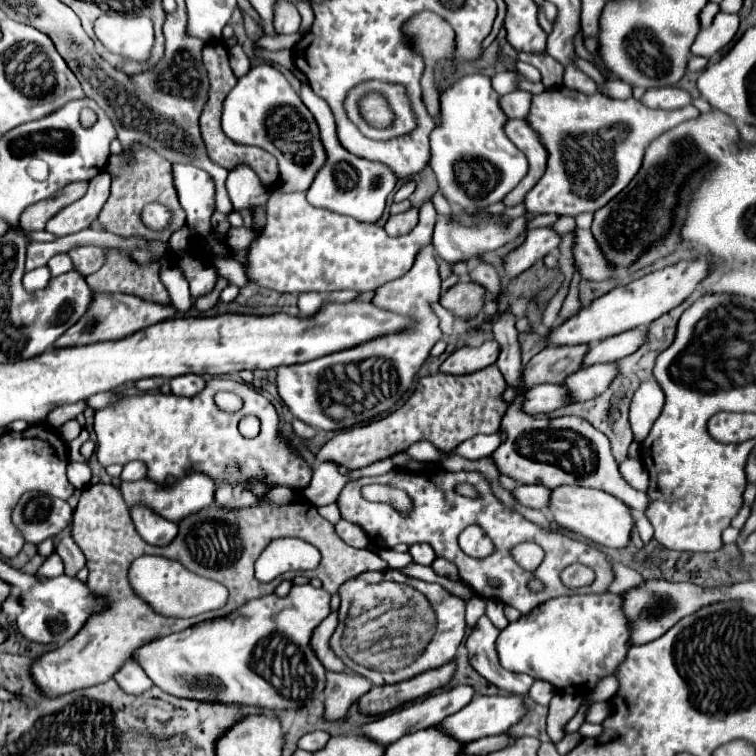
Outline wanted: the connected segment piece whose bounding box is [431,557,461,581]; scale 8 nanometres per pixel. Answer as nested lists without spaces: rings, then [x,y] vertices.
[[[437,557],[435,561],[433,561],[433,571],[437,573],[437,575],[441,575],[441,577],[447,577],[447,579],[457,579],[457,581],[461,581],[461,577],[459,577],[459,571],[457,571],[457,567],[455,567],[455,563],[451,563],[451,561],[447,561],[447,559],[443,559],[443,557]]]

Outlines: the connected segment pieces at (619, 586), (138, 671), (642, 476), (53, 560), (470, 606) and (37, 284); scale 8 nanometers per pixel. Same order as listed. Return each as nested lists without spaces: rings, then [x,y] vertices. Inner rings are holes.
[[[613,565],[613,571],[615,571],[615,581],[609,587],[609,591],[615,595],[625,595],[625,591],[631,591],[633,587],[645,583],[645,579],[635,569],[629,569],[625,565]]]
[[[133,659],[133,661],[127,661],[117,673],[115,673],[115,681],[119,683],[119,687],[125,691],[125,693],[133,693],[133,695],[139,695],[139,693],[145,693],[153,681],[145,675],[145,671],[139,667],[139,663]]]
[[[627,455],[627,459],[621,463],[621,475],[623,475],[623,477],[629,481],[629,485],[633,485],[635,489],[639,489],[639,491],[645,491],[645,489],[647,489],[647,483],[649,483],[649,479],[647,479],[647,469],[645,469],[645,465],[643,465],[639,459]]]
[[[53,553],[53,555],[41,565],[41,569],[37,571],[37,575],[43,575],[43,577],[57,577],[57,575],[63,573],[63,569],[65,569],[65,565],[63,565],[61,557],[59,557],[57,553]]]
[[[473,595],[473,599],[467,599],[467,601],[465,601],[465,607],[467,607],[467,617],[465,617],[465,621],[467,621],[469,627],[473,627],[473,625],[477,623],[477,619],[485,614],[485,599]]]
[[[37,267],[33,271],[27,271],[25,277],[23,277],[23,285],[27,291],[37,291],[37,289],[43,289],[51,279],[51,273],[47,267]]]

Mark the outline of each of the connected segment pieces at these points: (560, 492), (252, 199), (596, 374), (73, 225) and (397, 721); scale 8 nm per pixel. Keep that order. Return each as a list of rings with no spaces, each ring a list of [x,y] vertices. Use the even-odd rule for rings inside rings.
[[[577,485],[557,487],[551,493],[549,509],[553,511],[553,521],[559,527],[579,533],[585,539],[591,539],[603,547],[615,547],[615,549],[629,545],[631,529],[633,529],[631,509],[625,503],[621,503],[621,499],[617,499],[605,491],[585,489],[585,487],[577,487]]]
[[[239,165],[237,169],[229,171],[227,191],[233,203],[233,211],[251,211],[255,207],[263,207],[271,195],[269,189],[259,183],[259,177],[247,165]]]
[[[601,363],[601,365],[591,365],[573,373],[571,377],[567,377],[565,385],[573,393],[573,401],[589,401],[601,395],[603,391],[607,391],[609,383],[613,383],[617,375],[619,375],[617,365]]]
[[[103,171],[101,175],[89,181],[89,189],[81,199],[67,205],[47,221],[45,231],[63,237],[91,227],[97,215],[101,213],[101,207],[105,205],[107,197],[109,197],[109,175]]]
[[[455,685],[451,687],[449,691],[443,691],[443,693],[435,693],[435,695],[429,695],[425,697],[423,701],[415,701],[411,705],[405,705],[401,709],[397,709],[395,713],[389,713],[389,715],[383,715],[367,725],[363,725],[361,733],[381,745],[391,745],[393,741],[401,739],[403,735],[409,735],[409,733],[415,733],[415,731],[421,731],[421,729],[427,729],[427,727],[433,727],[433,725],[439,725],[445,717],[457,713],[459,709],[463,709],[471,699],[473,699],[475,691],[471,685]]]

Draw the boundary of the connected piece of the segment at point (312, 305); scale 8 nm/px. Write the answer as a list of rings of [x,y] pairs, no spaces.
[[[303,293],[297,299],[297,307],[299,307],[299,317],[311,317],[313,311],[317,313],[323,305],[323,295],[319,293]]]

